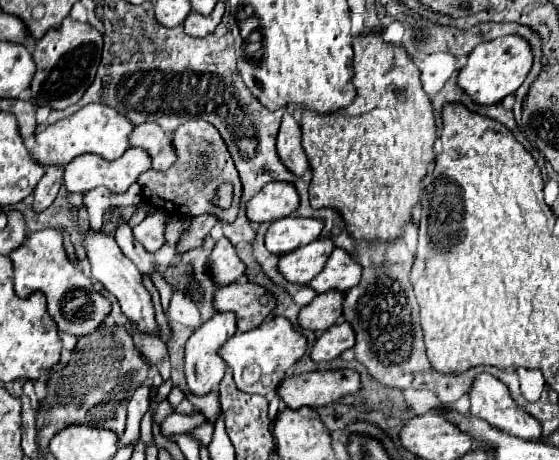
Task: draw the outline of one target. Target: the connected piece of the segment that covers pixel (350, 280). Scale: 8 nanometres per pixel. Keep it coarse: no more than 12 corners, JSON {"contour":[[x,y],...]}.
{"contour":[[334,248],[324,270],[310,282],[318,294],[346,292],[362,280],[362,266]]}

